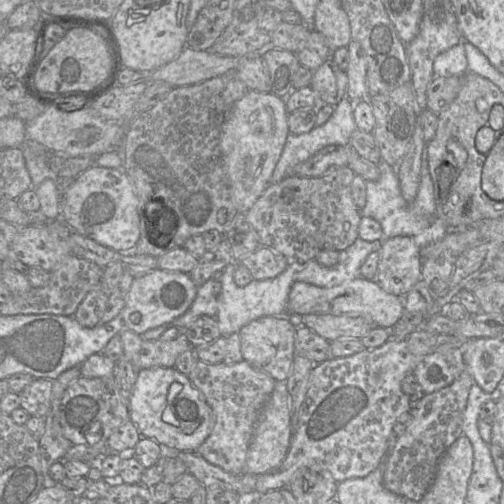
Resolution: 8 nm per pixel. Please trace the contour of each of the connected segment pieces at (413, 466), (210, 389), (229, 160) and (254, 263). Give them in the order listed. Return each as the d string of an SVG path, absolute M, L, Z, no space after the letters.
M465 369L449 386L426 394L412 410L412 419L405 432L398 437L392 452L386 455L386 467L383 473L383 486L386 490L419 502L433 484L438 464L447 449L463 435L463 416L468 395L474 380Z
M244 360L236 364L208 364L199 361L187 377L192 385L204 394L214 412L213 430L197 453L228 473L245 473L246 455L254 427L276 380Z
M248 90L230 108L221 127L220 150L231 198L238 213L245 214L270 184L290 133L288 115L285 99L271 92Z
M260 246L253 253L235 262L244 265L256 280L274 278L289 265L284 255L266 246Z

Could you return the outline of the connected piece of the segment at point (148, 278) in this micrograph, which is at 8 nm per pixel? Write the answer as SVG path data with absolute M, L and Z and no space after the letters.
M154 269L134 278L119 315L125 328L141 335L184 314L193 303L197 289L188 273Z

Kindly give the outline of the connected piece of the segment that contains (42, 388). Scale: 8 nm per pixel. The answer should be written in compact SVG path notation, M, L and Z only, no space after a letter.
M35 378L20 393L20 408L29 415L45 417L51 404L53 380Z

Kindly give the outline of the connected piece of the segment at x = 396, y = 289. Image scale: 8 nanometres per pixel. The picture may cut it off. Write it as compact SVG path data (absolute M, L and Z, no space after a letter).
M410 236L383 239L374 277L386 292L404 298L421 279L419 247Z

